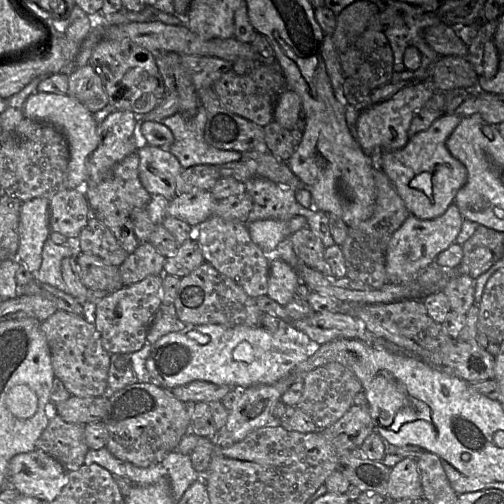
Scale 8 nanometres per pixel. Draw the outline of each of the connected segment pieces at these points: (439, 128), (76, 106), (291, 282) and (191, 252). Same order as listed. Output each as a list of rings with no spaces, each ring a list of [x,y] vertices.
[[[445,114],[435,120],[427,130],[413,135],[403,148],[385,151],[377,159],[376,165],[390,179],[411,215],[422,219],[433,219],[442,215],[455,202],[457,192],[466,183],[467,170],[465,166],[449,152],[446,145],[447,139],[461,120],[462,116],[458,114]]]
[[[36,92],[25,101],[23,115],[27,119],[52,124],[63,133],[70,153],[66,174],[66,189],[83,189],[87,181],[90,156],[99,144],[98,124],[93,118],[93,113],[69,94]]]
[[[271,259],[269,263],[267,295],[285,306],[295,296],[301,283],[298,272],[281,259]]]
[[[192,238],[179,245],[174,255],[166,257],[163,274],[182,278],[204,262],[200,245]]]

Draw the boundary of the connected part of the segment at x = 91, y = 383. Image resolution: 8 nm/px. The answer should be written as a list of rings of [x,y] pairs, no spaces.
[[[58,310],[40,323],[51,354],[55,377],[58,377],[71,395],[100,397],[107,390],[110,353],[102,345],[92,317]]]

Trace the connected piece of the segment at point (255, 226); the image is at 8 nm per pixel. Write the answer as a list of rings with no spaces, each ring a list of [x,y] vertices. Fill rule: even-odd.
[[[300,215],[288,221],[263,219],[247,224],[251,239],[265,254],[273,252],[280,242],[304,227],[309,227],[307,219]]]

